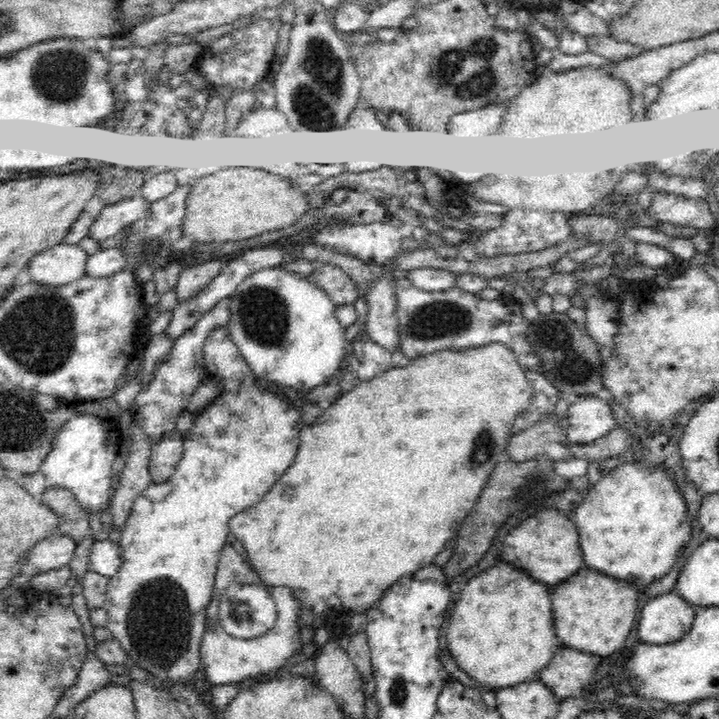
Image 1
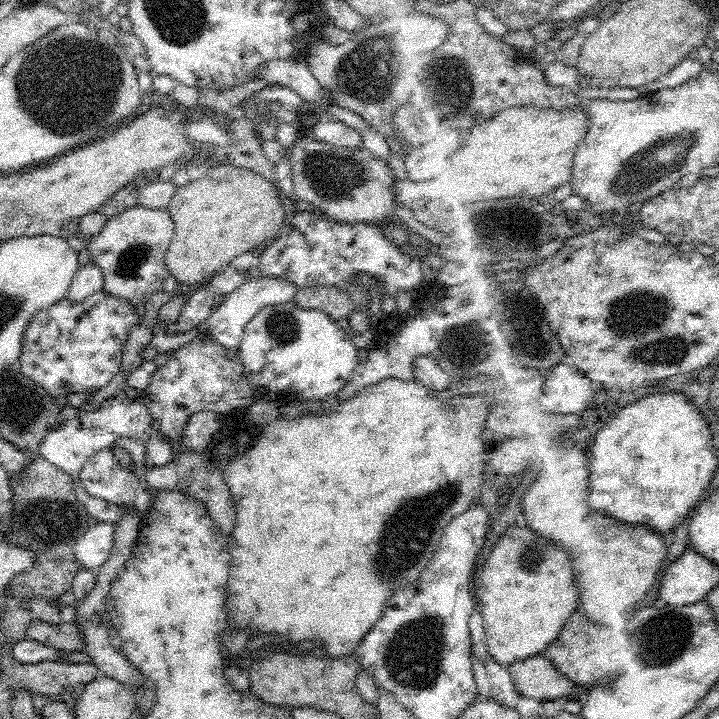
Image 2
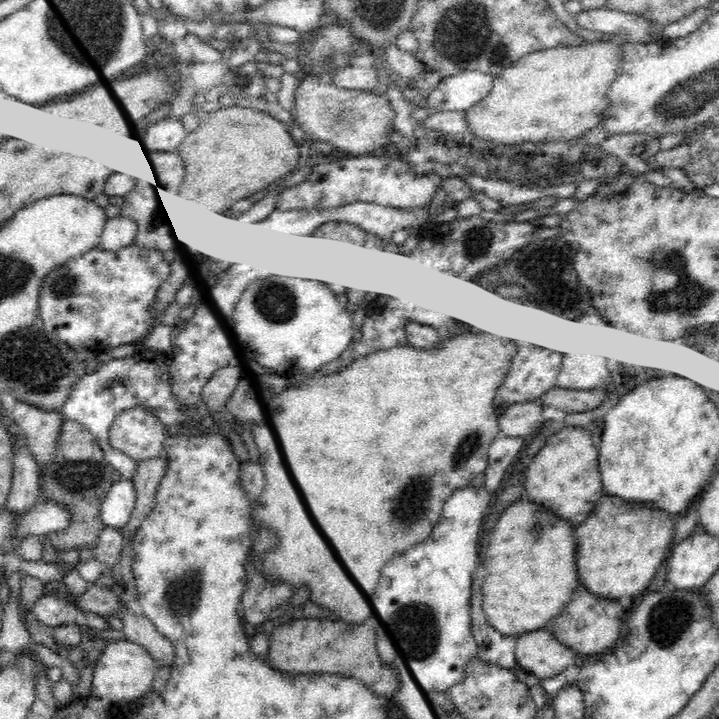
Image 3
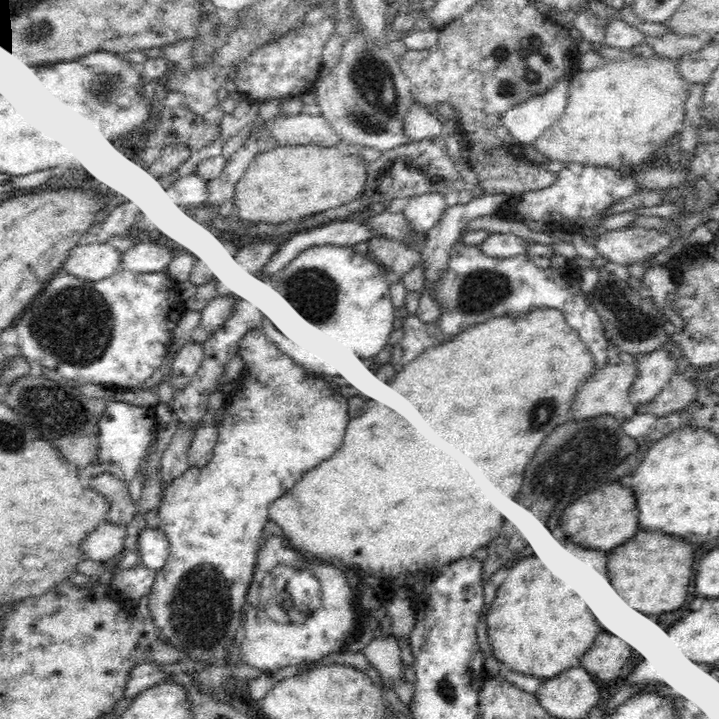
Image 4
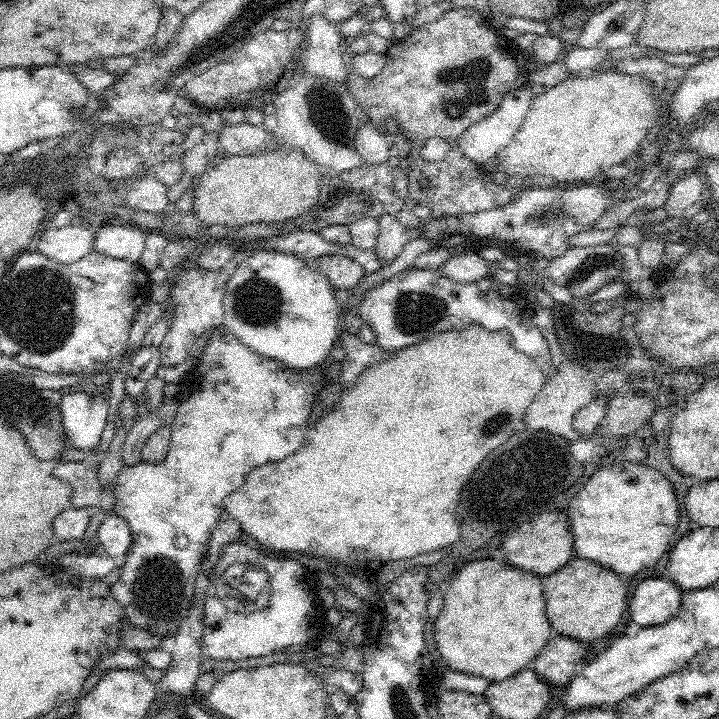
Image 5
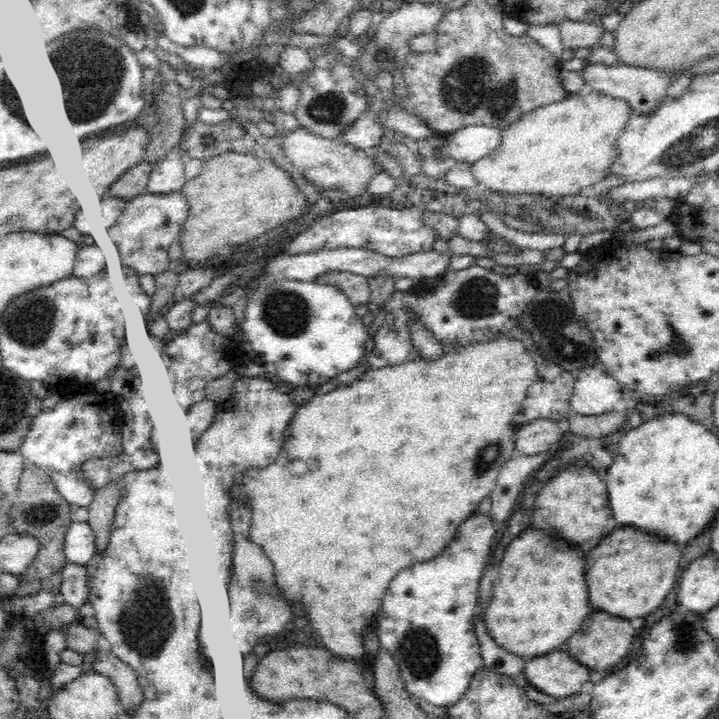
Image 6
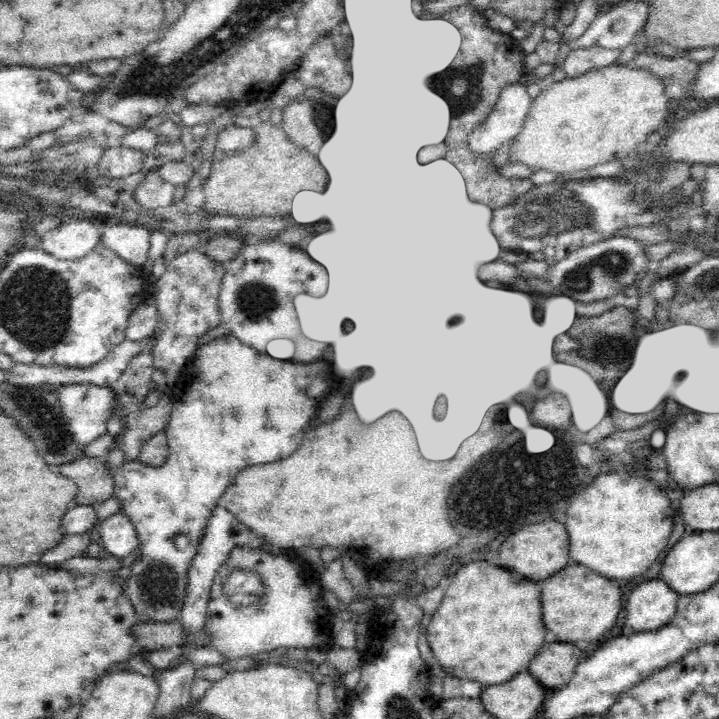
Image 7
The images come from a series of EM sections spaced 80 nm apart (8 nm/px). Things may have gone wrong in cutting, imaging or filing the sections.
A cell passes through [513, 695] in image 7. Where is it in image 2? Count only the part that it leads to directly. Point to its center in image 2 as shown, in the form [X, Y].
[537, 679]

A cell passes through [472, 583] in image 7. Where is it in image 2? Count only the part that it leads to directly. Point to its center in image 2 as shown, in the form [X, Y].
[527, 592]

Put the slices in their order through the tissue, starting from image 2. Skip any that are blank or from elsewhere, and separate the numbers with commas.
2, 3, 6, 1, 4, 5, 7

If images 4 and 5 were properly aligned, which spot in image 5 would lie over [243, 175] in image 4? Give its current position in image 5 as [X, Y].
[197, 183]

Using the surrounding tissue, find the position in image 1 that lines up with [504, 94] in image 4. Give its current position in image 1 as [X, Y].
[452, 98]

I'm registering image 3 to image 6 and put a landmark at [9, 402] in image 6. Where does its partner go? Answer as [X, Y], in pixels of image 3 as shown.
[51, 362]

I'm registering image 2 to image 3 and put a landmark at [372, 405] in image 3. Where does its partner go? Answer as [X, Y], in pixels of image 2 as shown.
[370, 434]

